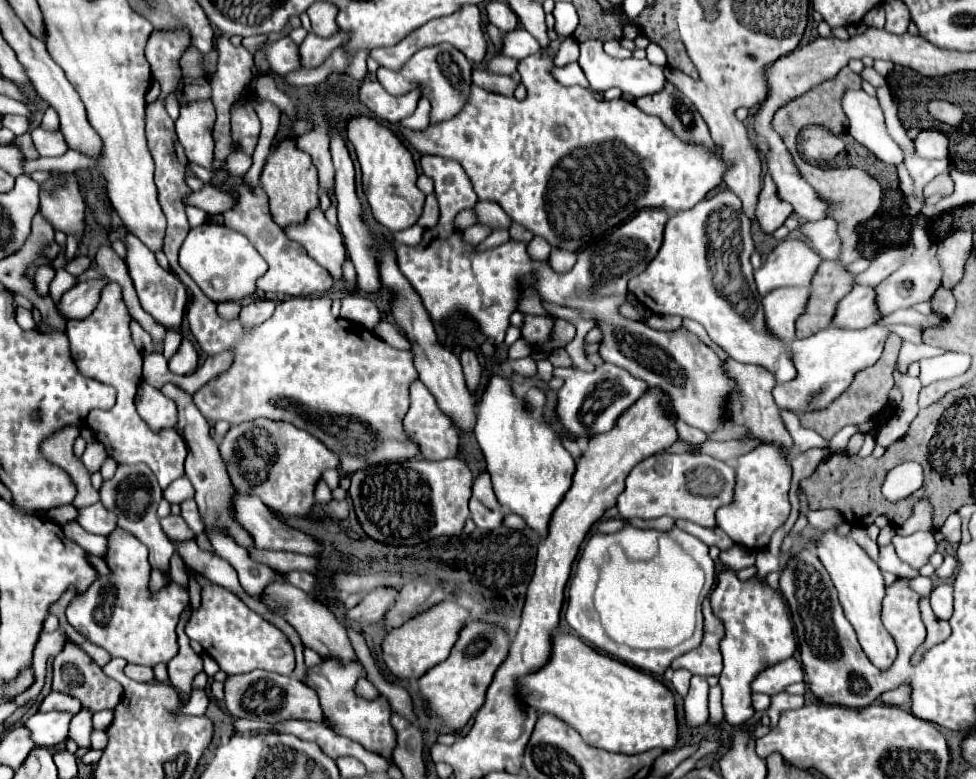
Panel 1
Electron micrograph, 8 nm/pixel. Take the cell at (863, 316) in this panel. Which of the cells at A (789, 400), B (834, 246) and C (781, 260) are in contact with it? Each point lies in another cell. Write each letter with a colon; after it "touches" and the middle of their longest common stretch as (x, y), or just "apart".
A: touches (853, 328)
B: apart
C: apart

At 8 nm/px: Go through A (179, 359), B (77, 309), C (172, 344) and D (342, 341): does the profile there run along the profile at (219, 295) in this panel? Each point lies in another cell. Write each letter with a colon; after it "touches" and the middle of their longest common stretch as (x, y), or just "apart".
A: apart
B: apart
C: apart
D: touches (189, 274)

